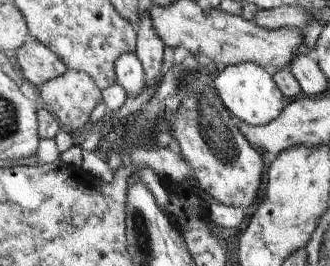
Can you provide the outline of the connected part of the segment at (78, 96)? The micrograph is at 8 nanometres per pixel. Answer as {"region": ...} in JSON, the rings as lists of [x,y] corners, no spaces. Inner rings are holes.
{"region":[[[67,70],[63,75],[42,83],[37,91],[38,99],[45,110],[52,113],[58,121],[71,130],[86,127],[93,109],[102,101],[102,91],[87,73]]]}

